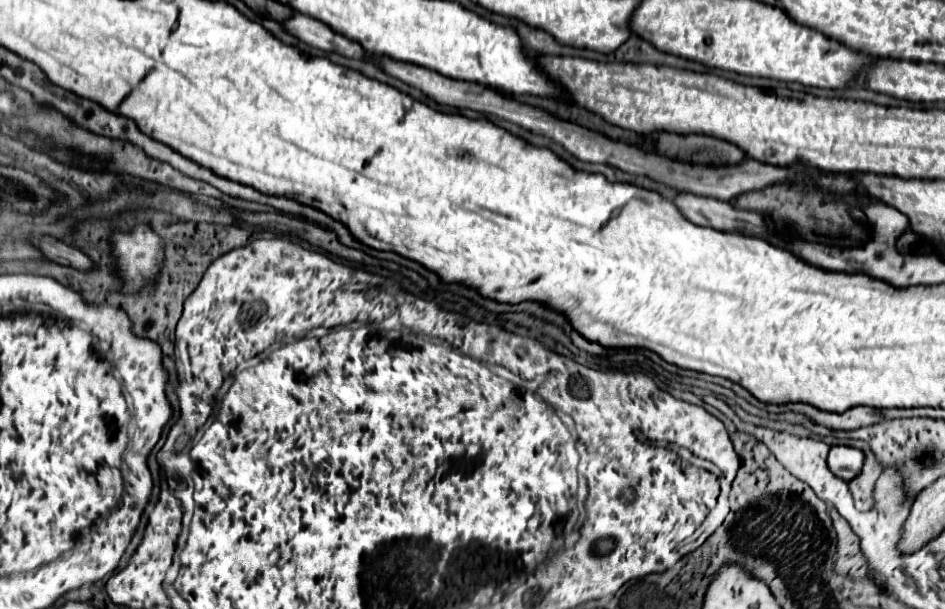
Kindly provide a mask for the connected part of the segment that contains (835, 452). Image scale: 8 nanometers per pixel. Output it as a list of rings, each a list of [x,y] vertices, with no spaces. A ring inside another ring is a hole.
[[[832,446],[828,452],[828,468],[842,480],[852,480],[864,462],[864,454],[850,446]]]

